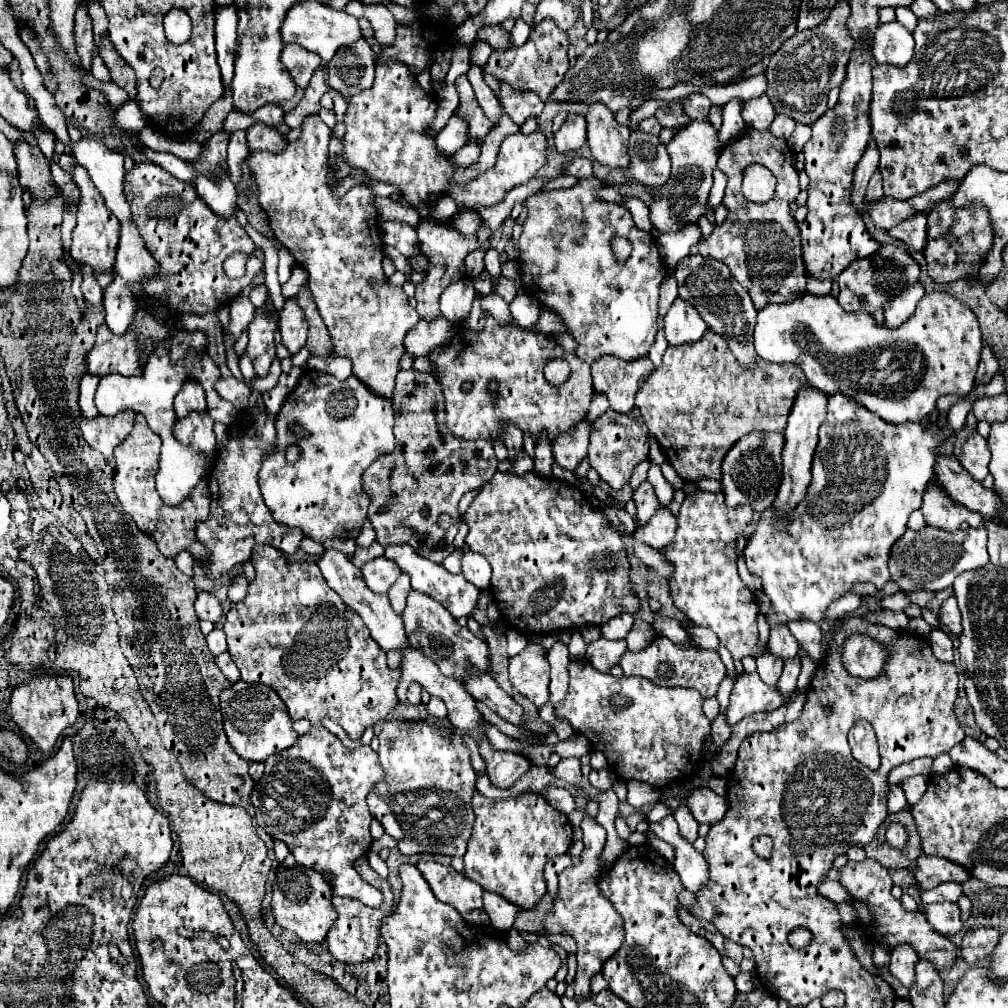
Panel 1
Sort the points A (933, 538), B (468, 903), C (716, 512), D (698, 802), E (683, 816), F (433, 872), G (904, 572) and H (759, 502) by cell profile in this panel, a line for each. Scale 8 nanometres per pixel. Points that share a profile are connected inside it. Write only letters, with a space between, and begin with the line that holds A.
A G
B F
C
D
E
H

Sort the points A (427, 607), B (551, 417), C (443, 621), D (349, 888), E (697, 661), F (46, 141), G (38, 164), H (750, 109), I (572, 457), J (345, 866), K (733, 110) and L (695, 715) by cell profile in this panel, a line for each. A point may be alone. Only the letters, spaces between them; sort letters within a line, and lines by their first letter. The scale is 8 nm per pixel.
A C
B
D J
E
F
G
H
I
K
L

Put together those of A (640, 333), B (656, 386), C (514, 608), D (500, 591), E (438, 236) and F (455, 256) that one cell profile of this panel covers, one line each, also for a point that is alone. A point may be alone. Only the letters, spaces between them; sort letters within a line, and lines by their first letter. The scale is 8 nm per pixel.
A
B
C D
E F

